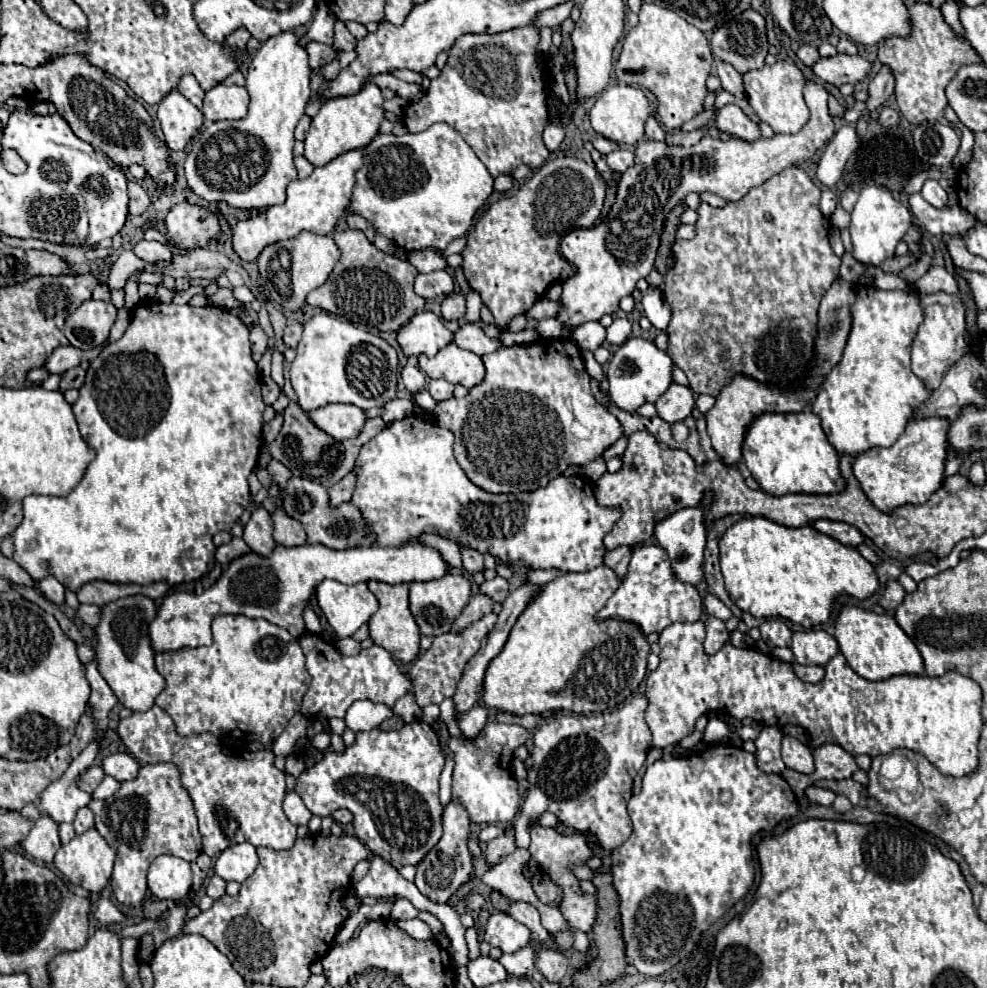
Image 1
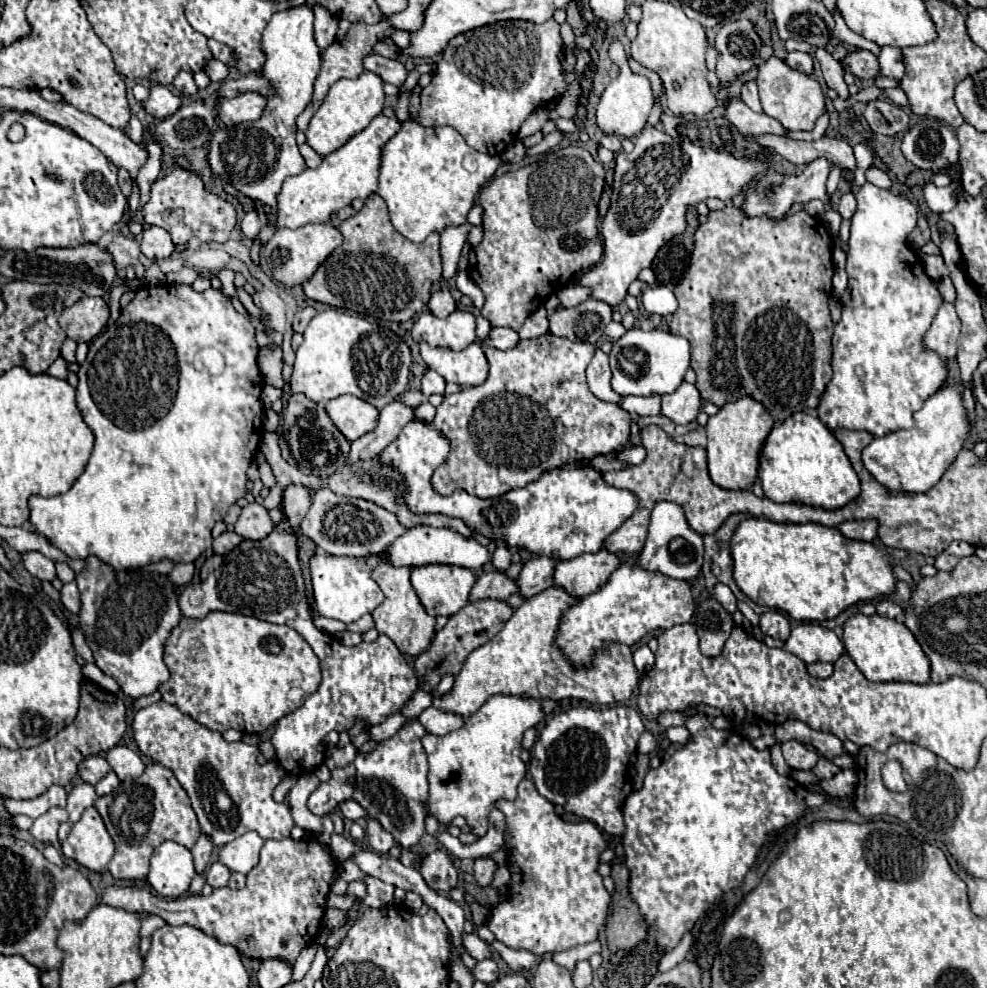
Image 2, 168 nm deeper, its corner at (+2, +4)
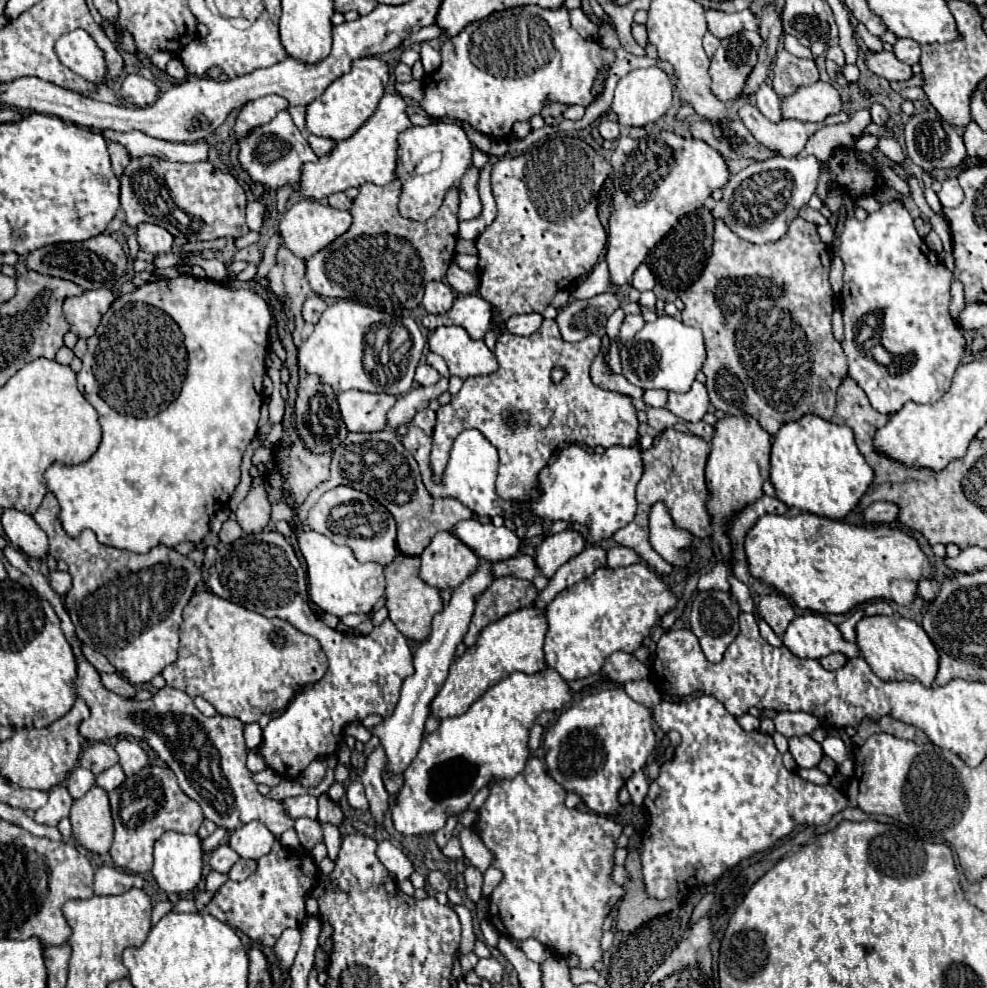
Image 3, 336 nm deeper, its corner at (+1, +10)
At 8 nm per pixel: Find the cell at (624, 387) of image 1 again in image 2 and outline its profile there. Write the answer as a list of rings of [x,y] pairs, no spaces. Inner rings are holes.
[[[629,329],[621,339],[613,341],[613,349],[609,353],[613,379],[611,385],[619,395],[665,395],[673,393],[681,381],[685,371],[689,369],[689,343],[683,337],[671,335],[667,331],[643,331],[643,329]]]

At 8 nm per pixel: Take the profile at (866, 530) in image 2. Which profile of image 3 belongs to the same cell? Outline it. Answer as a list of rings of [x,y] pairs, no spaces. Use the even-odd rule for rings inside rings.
[[[878,501],[866,507],[864,511],[864,521],[866,523],[894,523],[898,519],[898,505],[888,503],[888,501]]]

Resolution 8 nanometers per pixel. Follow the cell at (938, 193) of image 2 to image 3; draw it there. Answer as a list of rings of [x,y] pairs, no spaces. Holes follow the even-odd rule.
[[[946,179],[942,183],[942,189],[940,189],[938,197],[940,197],[940,203],[944,207],[958,207],[962,203],[962,197],[964,197],[962,187],[958,185],[958,179]]]

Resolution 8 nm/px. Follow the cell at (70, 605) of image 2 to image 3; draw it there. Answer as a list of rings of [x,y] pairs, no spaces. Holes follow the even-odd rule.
[[[50,571],[48,583],[50,583],[52,591],[62,597],[62,595],[68,593],[68,589],[72,587],[72,577],[70,577],[70,573],[66,573],[66,571]]]

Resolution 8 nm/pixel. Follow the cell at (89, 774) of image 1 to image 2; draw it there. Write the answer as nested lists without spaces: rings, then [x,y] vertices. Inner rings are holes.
[[[91,755],[87,757],[81,767],[79,767],[79,777],[89,783],[89,785],[95,785],[99,779],[103,779],[107,773],[111,771],[109,763],[101,757],[101,755]]]

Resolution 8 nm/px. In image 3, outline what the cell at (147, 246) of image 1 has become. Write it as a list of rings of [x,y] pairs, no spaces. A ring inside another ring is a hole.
[[[142,223],[138,225],[136,229],[136,237],[138,237],[138,245],[142,251],[146,253],[168,253],[172,249],[172,235],[158,227],[158,225],[152,225],[152,223]]]

